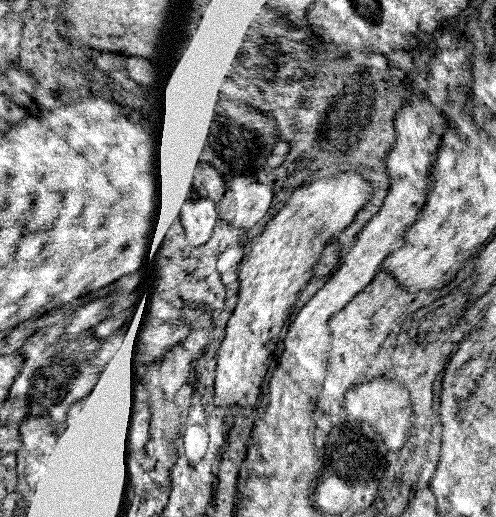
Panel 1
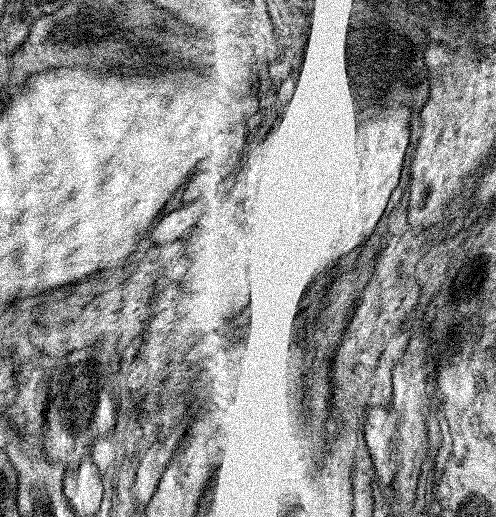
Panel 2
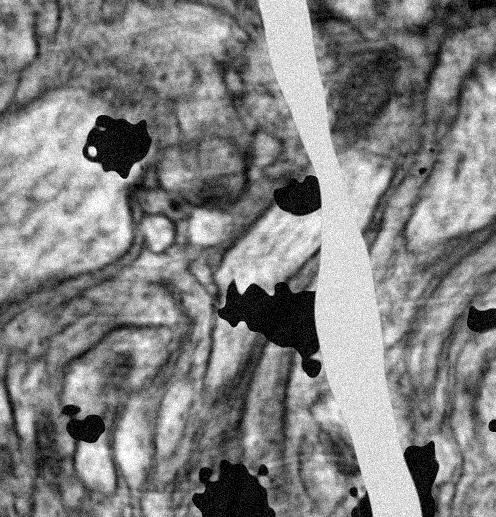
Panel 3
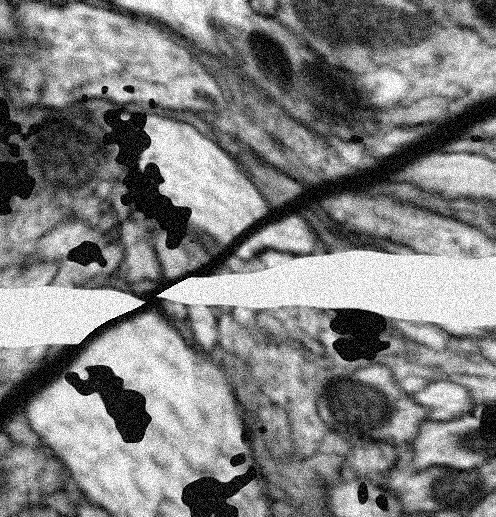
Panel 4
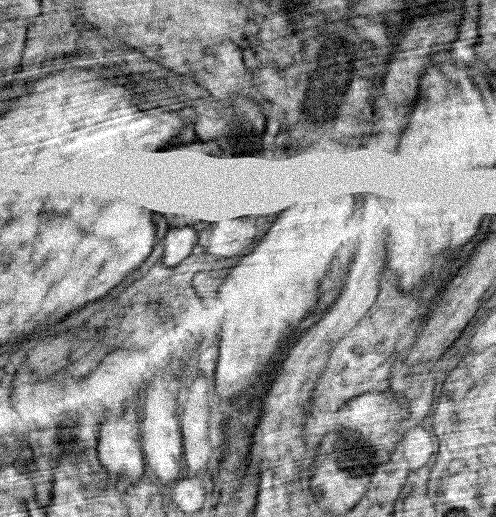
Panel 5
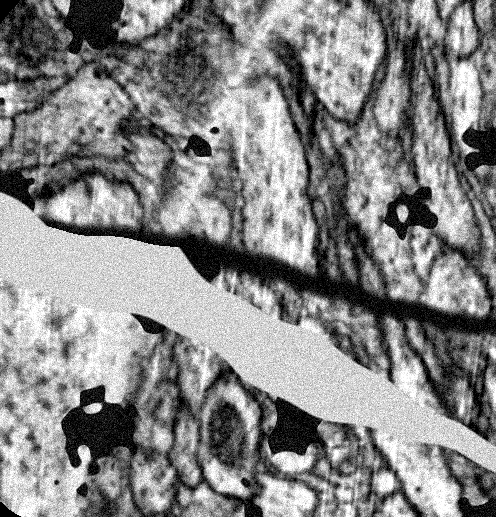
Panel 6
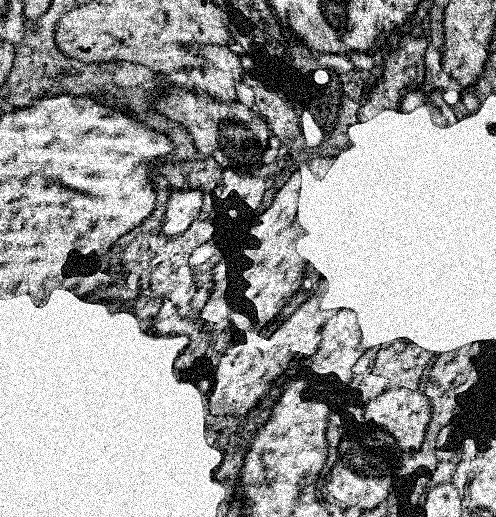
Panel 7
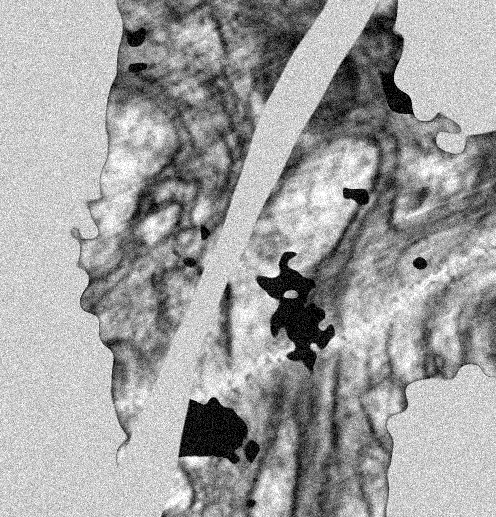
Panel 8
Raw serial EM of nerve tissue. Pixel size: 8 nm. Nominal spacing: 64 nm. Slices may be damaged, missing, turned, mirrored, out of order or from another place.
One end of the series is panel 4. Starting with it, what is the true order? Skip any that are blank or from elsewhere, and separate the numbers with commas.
4, 2, 8, 6, 3, 5, 7, 1

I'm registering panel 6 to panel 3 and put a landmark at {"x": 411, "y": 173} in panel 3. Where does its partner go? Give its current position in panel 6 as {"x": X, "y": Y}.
{"x": 292, "y": 77}

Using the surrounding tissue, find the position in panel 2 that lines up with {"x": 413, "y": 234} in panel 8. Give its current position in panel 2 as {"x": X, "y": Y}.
{"x": 425, "y": 241}

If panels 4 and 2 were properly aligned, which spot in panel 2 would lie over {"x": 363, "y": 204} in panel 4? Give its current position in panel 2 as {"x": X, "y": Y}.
{"x": 296, "y": 387}

